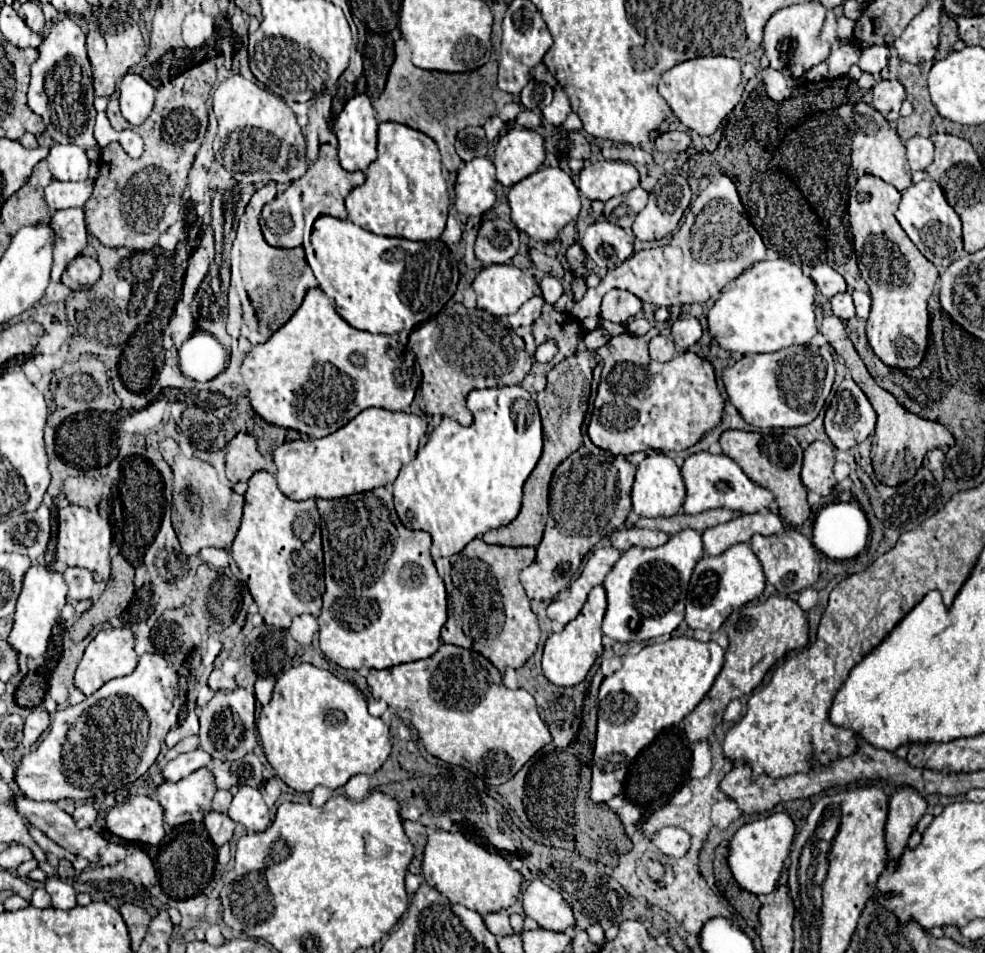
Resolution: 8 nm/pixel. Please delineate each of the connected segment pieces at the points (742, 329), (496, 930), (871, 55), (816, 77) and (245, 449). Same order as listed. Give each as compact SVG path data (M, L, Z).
M788 260L756 262L746 272L742 272L734 282L730 282L722 290L720 300L716 300L716 304L710 308L708 312L710 334L718 340L720 348L740 354L778 352L780 348L788 348L792 344L804 346L818 334L814 322L814 294L816 294L816 284L808 276L804 276L800 264Z
M490 912L490 914L486 914L484 916L484 924L496 936L508 936L508 934L512 934L512 928L510 928L506 912Z
M870 46L868 50L862 50L858 66L864 72L878 74L880 70L884 70L888 66L888 56L890 56L890 52L886 46Z
M822 62L822 64L818 64L818 66L814 66L814 68L810 68L800 80L808 80L808 82L820 82L820 80L824 80L826 78L826 72L828 72L828 64L826 62Z
M236 434L226 446L226 476L232 484L248 482L252 474L266 470L276 474L276 466L270 458L264 458L256 450L256 440L250 434Z

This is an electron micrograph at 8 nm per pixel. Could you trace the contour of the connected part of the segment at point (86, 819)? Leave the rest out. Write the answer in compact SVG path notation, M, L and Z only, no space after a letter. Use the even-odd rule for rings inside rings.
M78 804L72 816L74 816L74 822L78 828L90 828L94 824L98 812L92 804Z

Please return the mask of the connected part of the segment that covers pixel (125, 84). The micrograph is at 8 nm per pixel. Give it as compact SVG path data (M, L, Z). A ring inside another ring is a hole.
M126 74L120 82L120 110L122 116L140 126L150 116L155 103L155 88L152 88L142 76Z

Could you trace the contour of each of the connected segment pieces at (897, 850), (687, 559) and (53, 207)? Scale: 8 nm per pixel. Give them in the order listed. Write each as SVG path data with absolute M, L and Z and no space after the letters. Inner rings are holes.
M898 788L890 798L888 822L886 822L886 844L888 844L888 860L900 858L904 852L908 838L924 816L928 802L916 788Z
M682 530L658 548L630 548L624 552L604 580L608 610L602 632L618 642L648 642L656 636L672 634L684 620L688 582L702 556L702 536L696 530Z
M52 180L46 186L46 202L50 206L50 212L64 210L64 208L82 208L86 200L92 196L92 180L86 182L60 182Z

